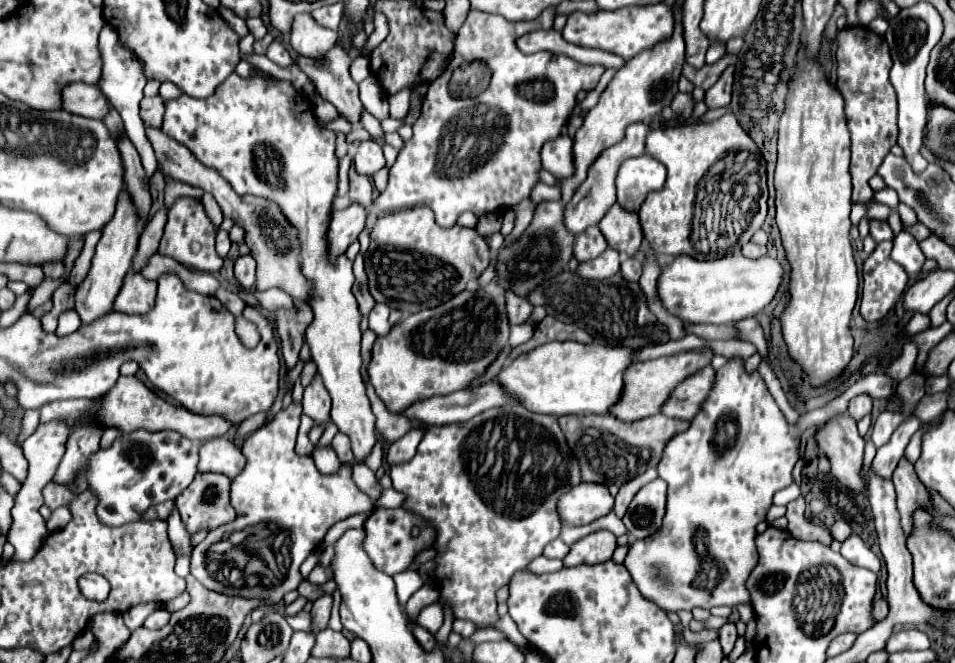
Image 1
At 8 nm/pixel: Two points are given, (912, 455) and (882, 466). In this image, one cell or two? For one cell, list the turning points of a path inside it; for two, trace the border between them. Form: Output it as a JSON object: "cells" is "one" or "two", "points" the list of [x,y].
{"cells":"two","points":[[904,457],[906,446],[908,446],[908,444],[910,443],[912,436],[921,428],[921,425]]}

